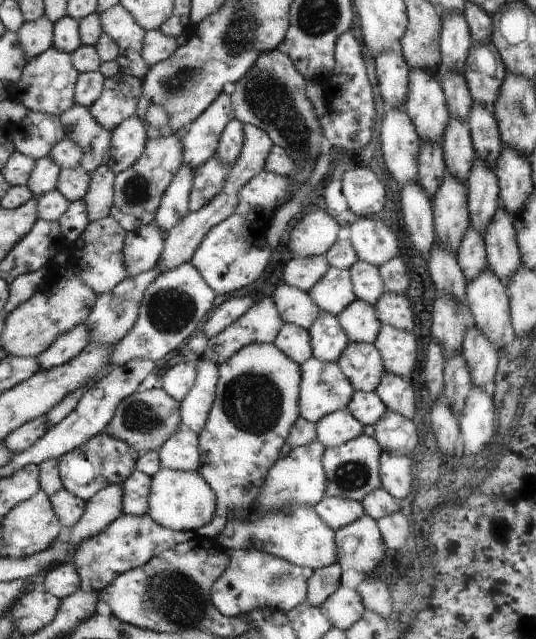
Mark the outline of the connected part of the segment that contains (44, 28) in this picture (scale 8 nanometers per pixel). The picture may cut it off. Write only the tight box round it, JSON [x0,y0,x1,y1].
[19,16,56,61]

